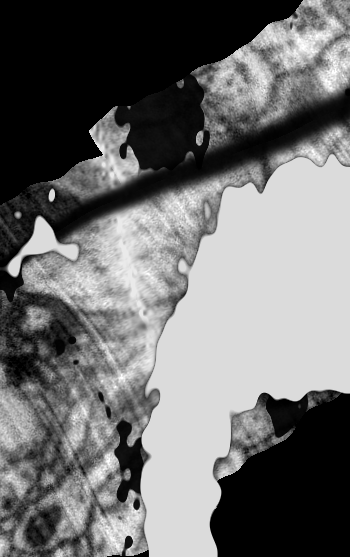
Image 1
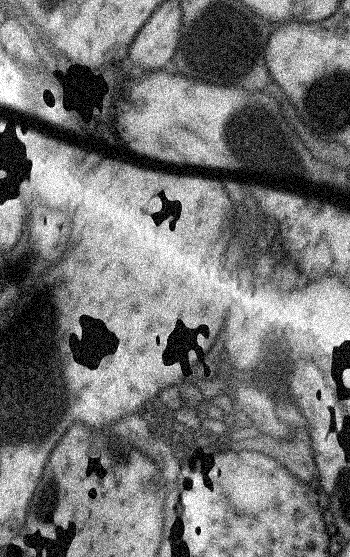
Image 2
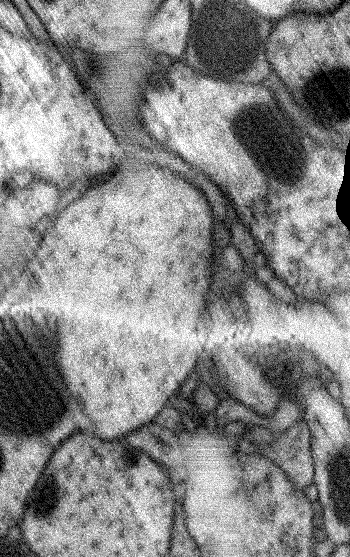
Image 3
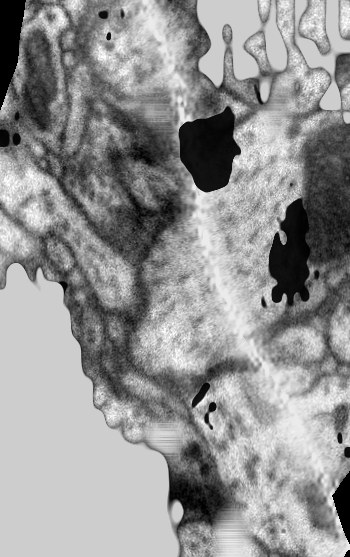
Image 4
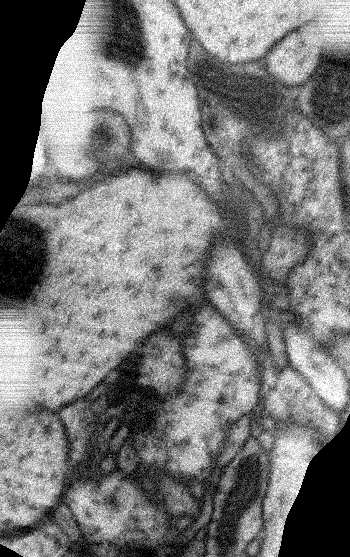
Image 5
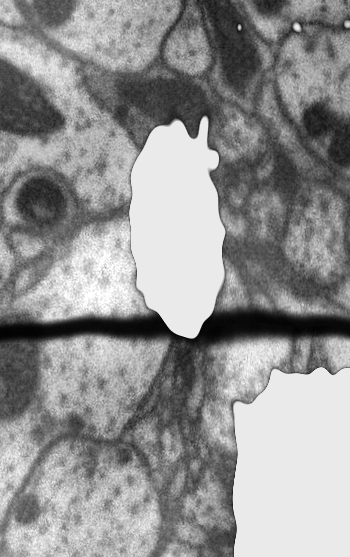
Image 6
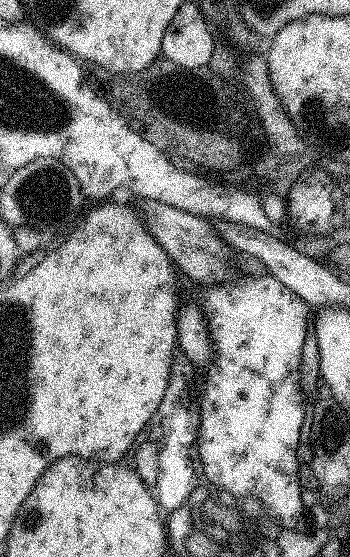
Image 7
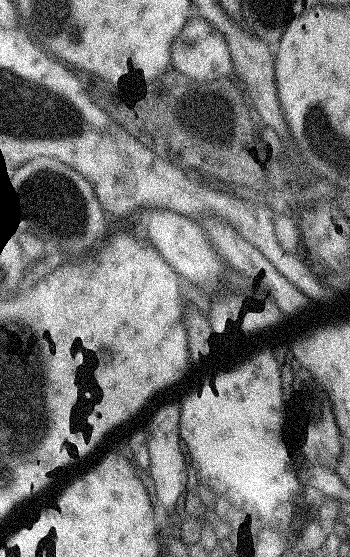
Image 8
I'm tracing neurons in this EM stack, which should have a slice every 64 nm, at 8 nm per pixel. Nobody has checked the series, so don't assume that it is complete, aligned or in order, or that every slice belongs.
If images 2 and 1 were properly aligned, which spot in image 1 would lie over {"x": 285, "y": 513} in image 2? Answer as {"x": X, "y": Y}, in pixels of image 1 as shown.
{"x": 3, "y": 465}

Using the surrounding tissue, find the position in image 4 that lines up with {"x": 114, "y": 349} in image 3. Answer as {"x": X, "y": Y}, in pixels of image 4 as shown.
{"x": 257, "y": 202}

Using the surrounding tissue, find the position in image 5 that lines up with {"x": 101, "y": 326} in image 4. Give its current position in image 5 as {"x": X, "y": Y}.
{"x": 262, "y": 267}

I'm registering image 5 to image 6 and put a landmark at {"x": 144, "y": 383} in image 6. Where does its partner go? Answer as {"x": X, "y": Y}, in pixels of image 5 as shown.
{"x": 89, "y": 382}

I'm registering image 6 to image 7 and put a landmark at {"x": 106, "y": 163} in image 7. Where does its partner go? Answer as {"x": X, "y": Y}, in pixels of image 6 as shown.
{"x": 111, "y": 177}

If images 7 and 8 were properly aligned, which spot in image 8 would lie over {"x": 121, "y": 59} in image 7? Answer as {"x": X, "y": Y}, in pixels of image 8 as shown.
{"x": 121, "y": 65}

